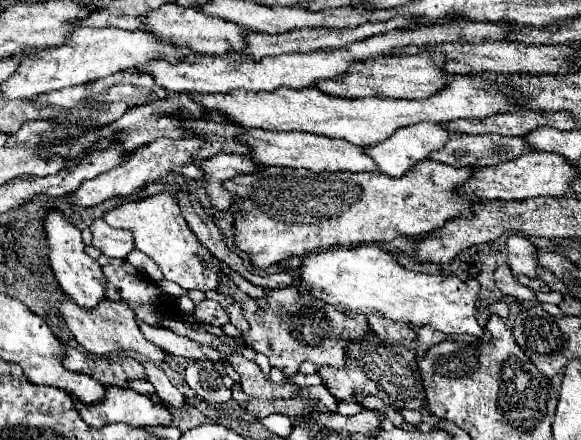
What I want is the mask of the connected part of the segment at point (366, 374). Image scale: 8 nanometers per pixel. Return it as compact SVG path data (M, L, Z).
M368 334L368 338L362 340L352 340L348 342L346 348L346 358L344 358L344 368L336 370L332 366L318 366L316 372L328 392L346 402L354 402L356 394L362 396L378 396L382 398L388 406L392 408L422 408L426 402L426 390L422 384L420 370L416 366L416 352L398 342L382 342L378 334Z

